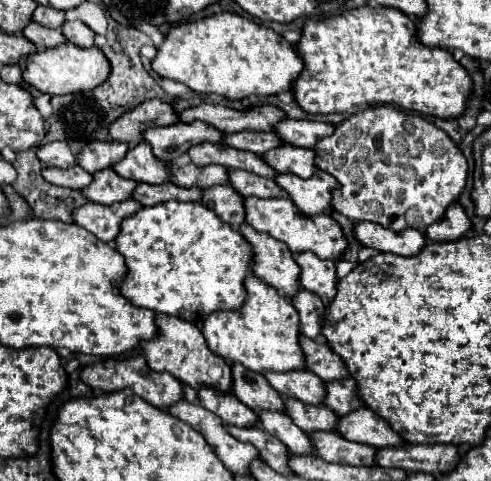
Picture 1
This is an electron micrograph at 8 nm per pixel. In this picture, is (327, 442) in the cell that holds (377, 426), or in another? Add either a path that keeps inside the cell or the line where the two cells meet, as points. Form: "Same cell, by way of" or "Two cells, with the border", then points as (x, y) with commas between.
Two cells, with the border (335, 432), (339, 433), (341, 437), (344, 437), (349, 441), (375, 446), (378, 449)

